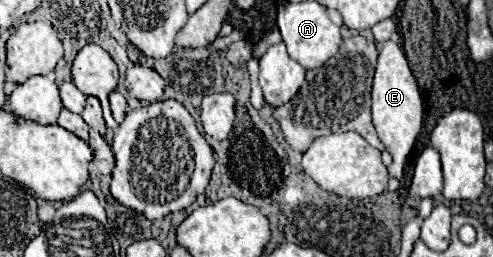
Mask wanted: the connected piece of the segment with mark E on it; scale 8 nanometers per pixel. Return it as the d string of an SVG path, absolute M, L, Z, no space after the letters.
M395 41L381 43L379 61L373 77L373 125L379 133L379 139L385 143L393 155L393 165L389 167L389 177L400 180L404 168L414 149L415 139L423 127L423 99L417 87L417 81L409 69L403 47Z

